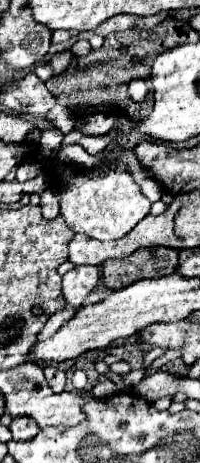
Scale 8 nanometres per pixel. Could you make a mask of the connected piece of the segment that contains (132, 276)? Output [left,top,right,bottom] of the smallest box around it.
[102,248,178,290]

